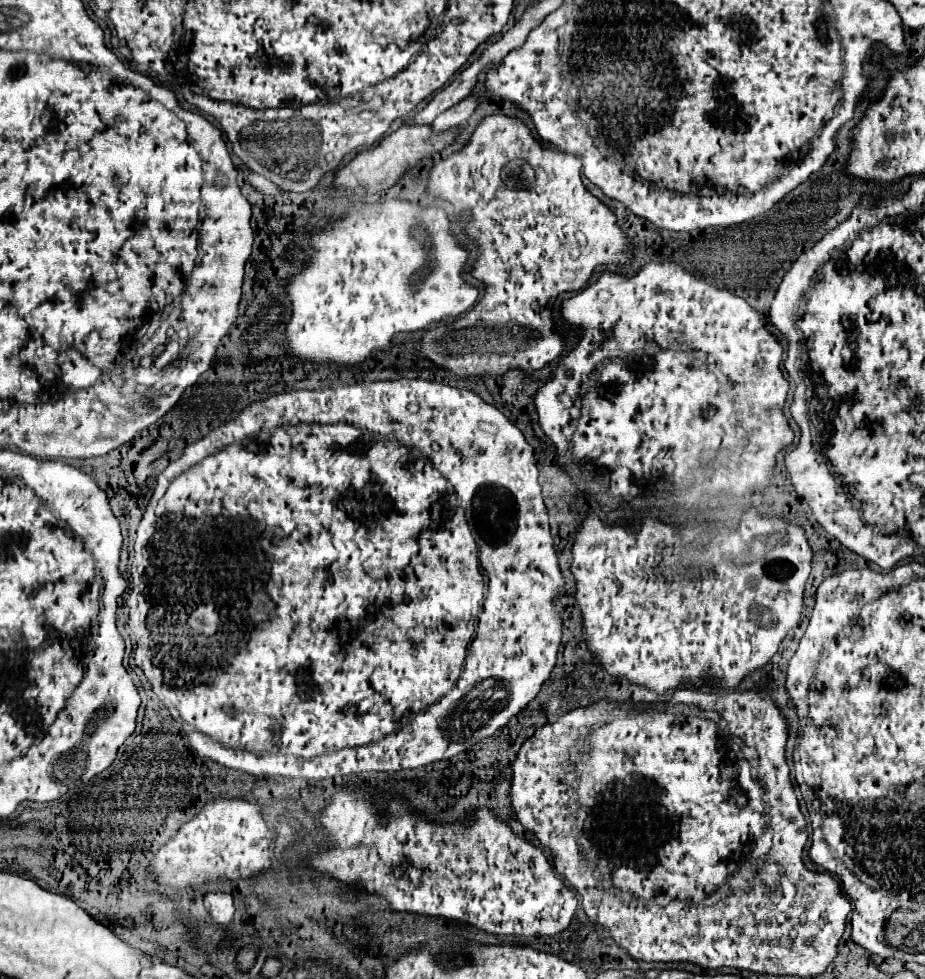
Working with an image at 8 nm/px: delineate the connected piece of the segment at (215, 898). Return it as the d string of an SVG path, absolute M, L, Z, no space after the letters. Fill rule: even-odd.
M208 892L204 896L204 904L206 904L206 910L210 912L214 922L224 924L224 926L228 926L232 922L234 904L232 904L230 894L226 894L226 892Z

